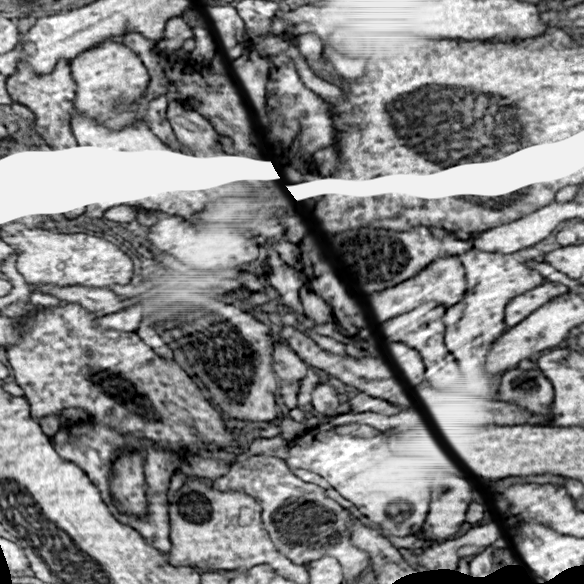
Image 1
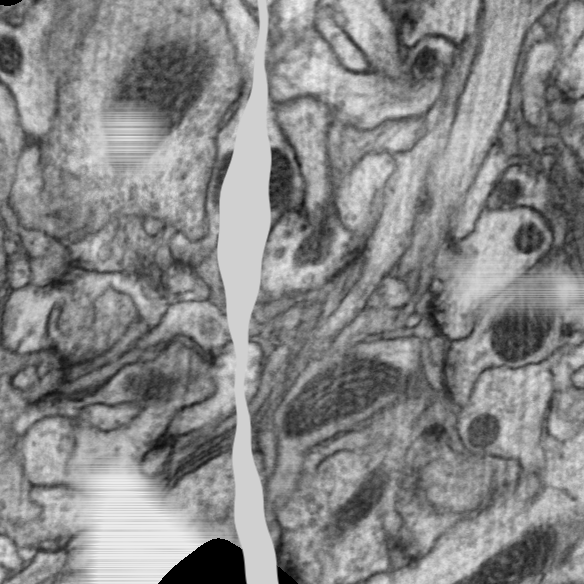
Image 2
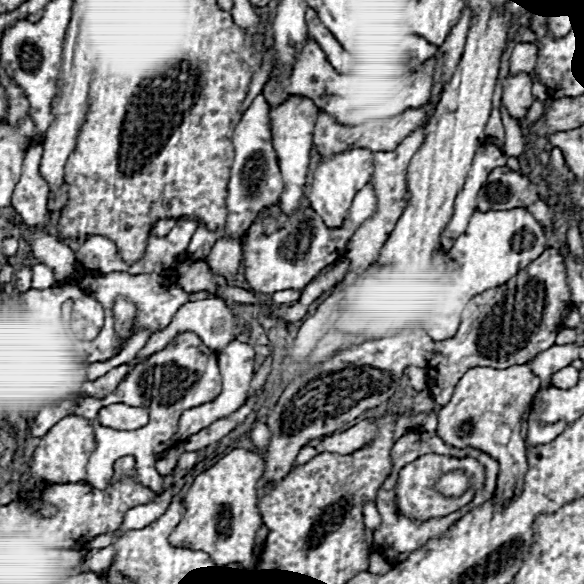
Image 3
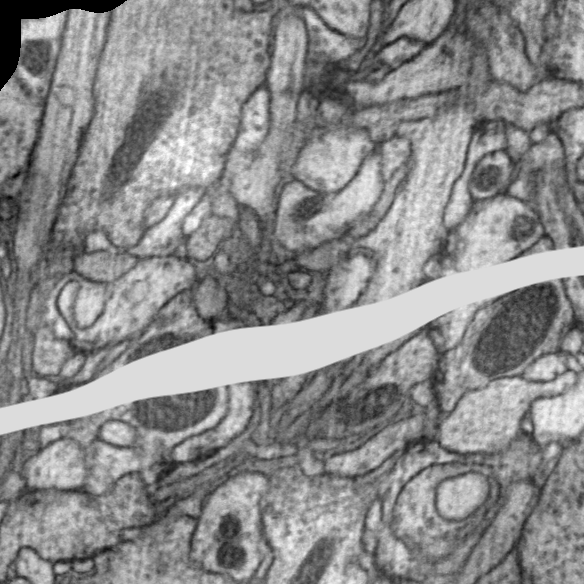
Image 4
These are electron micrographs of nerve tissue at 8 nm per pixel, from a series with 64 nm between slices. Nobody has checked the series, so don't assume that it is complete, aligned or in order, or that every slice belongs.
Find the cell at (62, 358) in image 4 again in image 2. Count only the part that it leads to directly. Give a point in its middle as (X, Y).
(28, 379)

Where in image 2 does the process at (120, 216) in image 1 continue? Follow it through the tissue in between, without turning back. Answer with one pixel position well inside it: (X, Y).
(156, 462)

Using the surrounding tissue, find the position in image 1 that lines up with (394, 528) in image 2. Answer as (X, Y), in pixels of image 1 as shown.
(78, 413)

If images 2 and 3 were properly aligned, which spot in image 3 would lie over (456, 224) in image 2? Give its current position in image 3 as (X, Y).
(444, 225)

